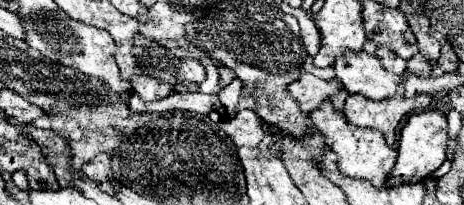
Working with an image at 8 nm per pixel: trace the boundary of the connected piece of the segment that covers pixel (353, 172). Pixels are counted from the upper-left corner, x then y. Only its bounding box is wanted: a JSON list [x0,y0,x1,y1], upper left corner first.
[308,102,398,188]

